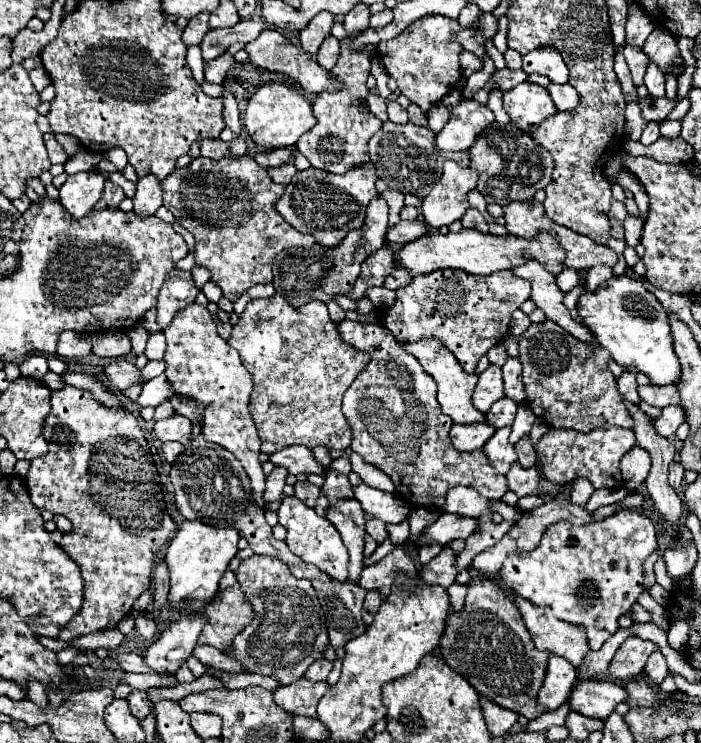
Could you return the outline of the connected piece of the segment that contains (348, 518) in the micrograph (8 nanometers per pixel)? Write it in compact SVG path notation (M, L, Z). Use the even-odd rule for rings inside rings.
M340 500L340 504L330 504L326 510L326 518L336 526L336 530L340 532L344 546L350 552L350 564L348 564L348 572L350 572L350 580L358 582L360 572L362 572L362 560L364 560L364 510L360 508L360 504L356 504L356 500Z

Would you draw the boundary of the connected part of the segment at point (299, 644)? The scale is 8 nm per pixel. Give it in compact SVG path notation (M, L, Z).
M254 554L242 560L236 578L246 598L254 602L254 620L234 638L230 658L236 658L250 672L274 676L282 684L300 680L308 666L324 656L328 646L324 612L316 598L316 590L308 580L294 578L288 566L274 556Z

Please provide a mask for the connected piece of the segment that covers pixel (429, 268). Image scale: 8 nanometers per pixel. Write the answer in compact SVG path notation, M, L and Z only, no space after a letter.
M462 228L456 234L454 232L448 232L448 234L430 232L406 244L400 250L398 260L400 260L400 266L404 266L412 276L430 274L434 270L444 270L444 268L458 268L470 274L490 276L500 270L512 270L524 264L524 260L540 260L540 264L544 264L544 268L548 268L548 272L554 276L558 276L564 270L564 250L546 232L540 232L536 240L524 240L524 238L516 238L510 234L492 236L492 234L482 234L482 232L466 230L466 228Z

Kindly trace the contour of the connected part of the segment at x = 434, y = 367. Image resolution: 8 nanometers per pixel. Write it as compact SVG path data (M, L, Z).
M424 338L418 342L406 342L404 348L418 358L418 362L422 364L422 368L438 382L438 402L444 414L448 414L452 418L454 424L474 424L474 422L484 422L486 416L476 410L472 406L472 392L476 388L478 378L470 376L462 370L462 366L458 364L458 360L454 358L454 354L436 338Z

